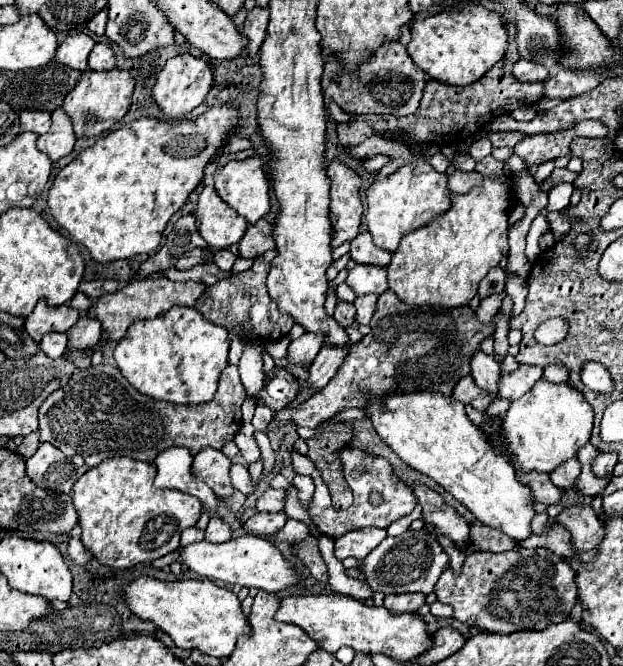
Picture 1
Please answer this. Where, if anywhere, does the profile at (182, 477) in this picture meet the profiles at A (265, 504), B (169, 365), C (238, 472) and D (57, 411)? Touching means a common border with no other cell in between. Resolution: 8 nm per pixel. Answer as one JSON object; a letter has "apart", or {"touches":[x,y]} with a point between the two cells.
{"A":"apart","B":"apart","C":"apart","D":{"touches":[174,447]}}

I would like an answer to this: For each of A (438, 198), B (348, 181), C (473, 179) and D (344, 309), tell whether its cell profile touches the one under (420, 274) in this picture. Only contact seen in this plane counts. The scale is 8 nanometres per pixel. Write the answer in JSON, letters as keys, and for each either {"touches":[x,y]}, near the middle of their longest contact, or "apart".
{"A":{"touches":[426,224]},"B":"apart","C":{"touches":[472,188]},"D":"apart"}

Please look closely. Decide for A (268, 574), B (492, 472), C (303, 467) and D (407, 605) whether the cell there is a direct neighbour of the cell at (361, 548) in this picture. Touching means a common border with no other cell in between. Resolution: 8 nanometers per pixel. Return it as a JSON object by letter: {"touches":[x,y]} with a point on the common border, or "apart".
{"A":"apart","B":"apart","C":{"touches":[359,529]},"D":"apart"}

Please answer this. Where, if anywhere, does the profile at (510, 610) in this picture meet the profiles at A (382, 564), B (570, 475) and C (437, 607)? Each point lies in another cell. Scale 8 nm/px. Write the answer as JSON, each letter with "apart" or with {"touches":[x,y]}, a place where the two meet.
{"A":{"touches":[439,577]},"B":"apart","C":{"touches":[447,604]}}

